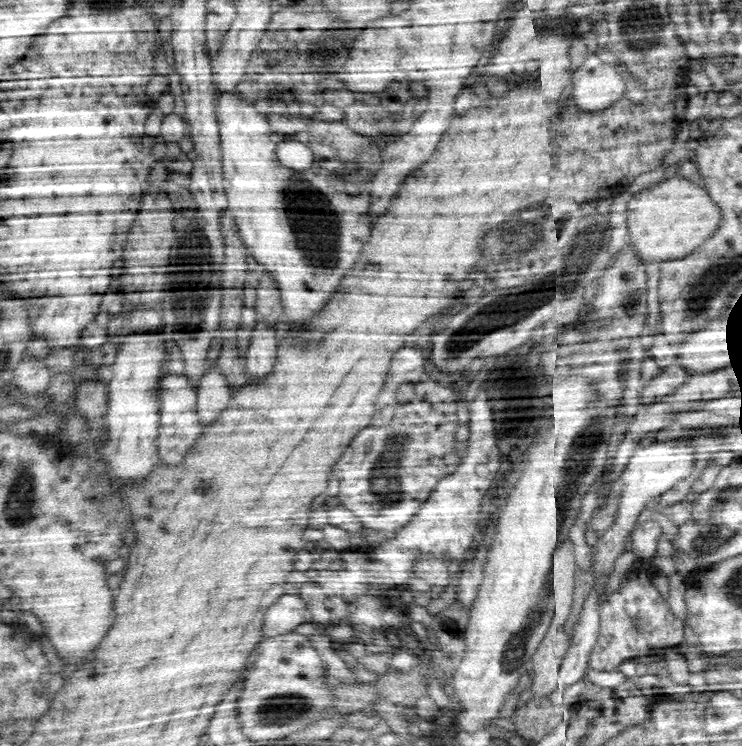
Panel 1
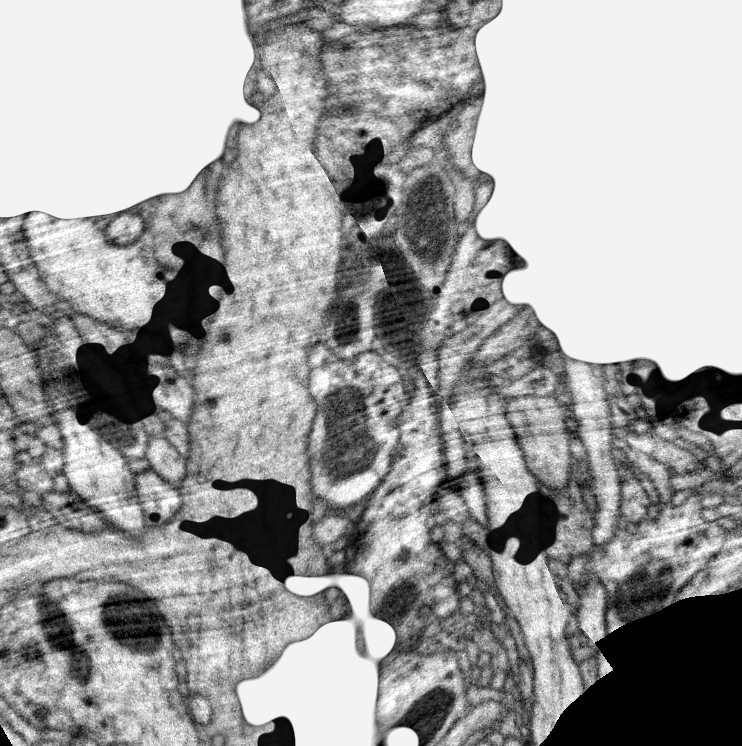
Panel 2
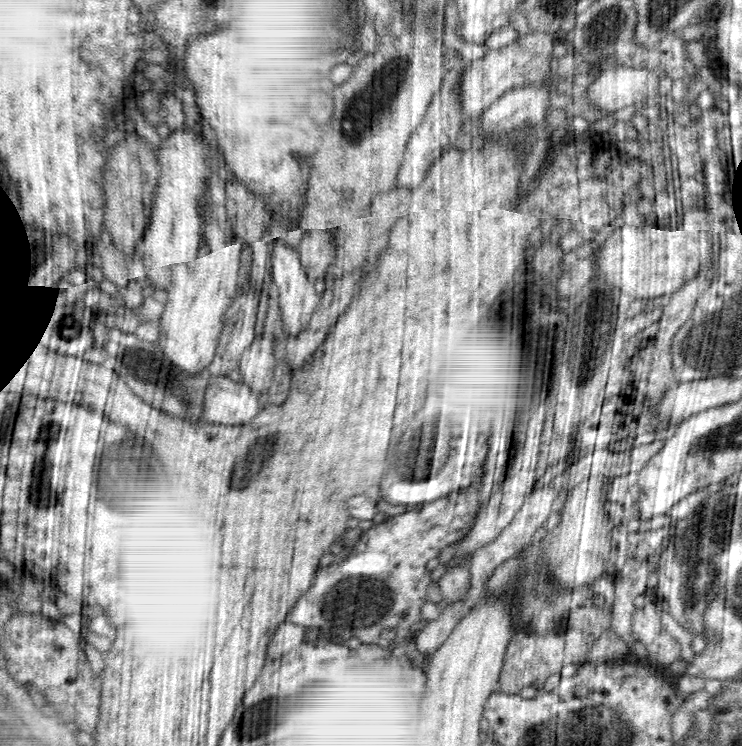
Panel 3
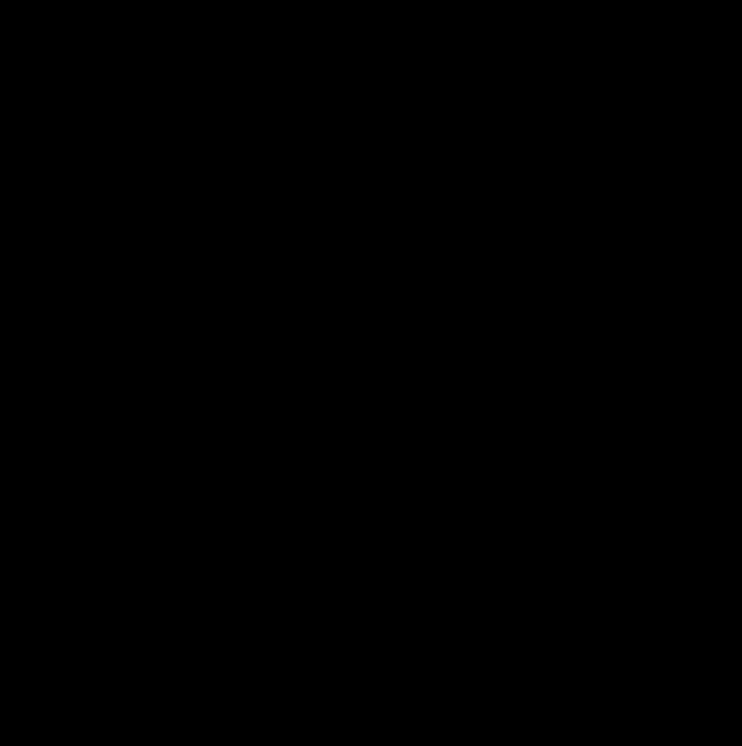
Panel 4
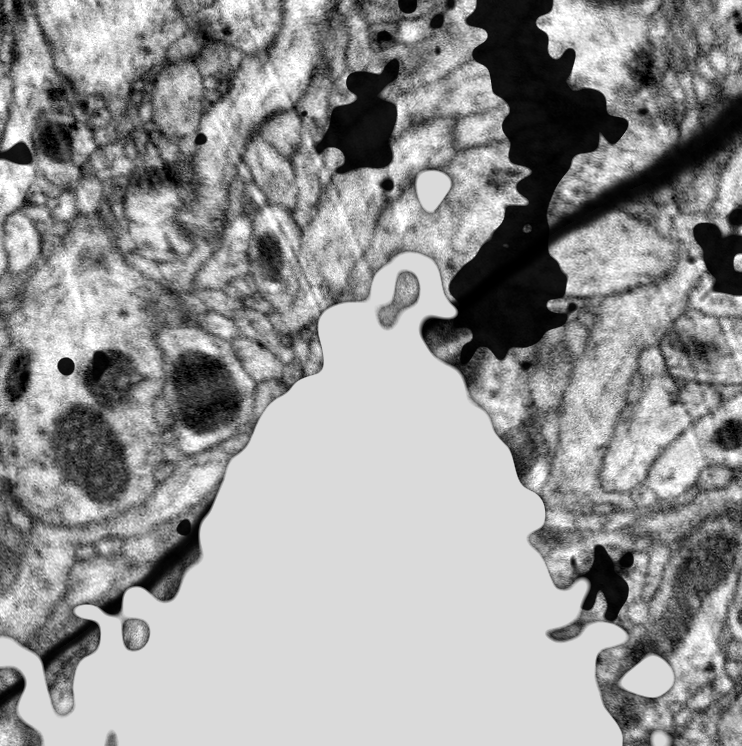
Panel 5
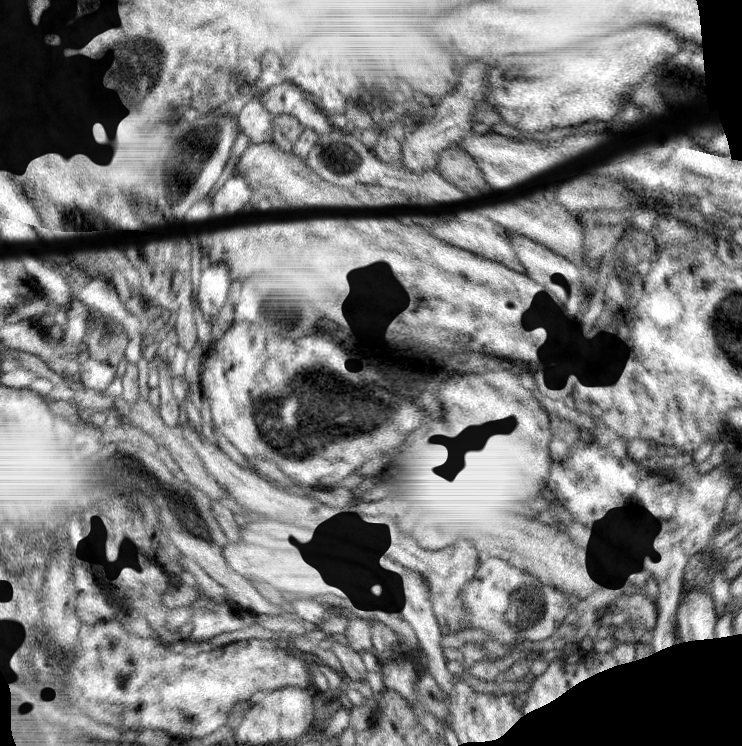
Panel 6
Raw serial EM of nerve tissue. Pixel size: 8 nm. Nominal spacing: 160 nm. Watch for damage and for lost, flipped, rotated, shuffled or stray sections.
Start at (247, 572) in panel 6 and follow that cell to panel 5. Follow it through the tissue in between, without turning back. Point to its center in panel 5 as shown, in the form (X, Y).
(668, 407)

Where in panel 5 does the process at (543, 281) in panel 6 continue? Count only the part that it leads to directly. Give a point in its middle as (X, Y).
(481, 129)

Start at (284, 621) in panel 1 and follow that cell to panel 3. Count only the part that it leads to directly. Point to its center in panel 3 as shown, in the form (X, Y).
(286, 637)

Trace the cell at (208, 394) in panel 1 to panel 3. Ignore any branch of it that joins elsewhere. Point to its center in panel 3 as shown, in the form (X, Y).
(258, 365)

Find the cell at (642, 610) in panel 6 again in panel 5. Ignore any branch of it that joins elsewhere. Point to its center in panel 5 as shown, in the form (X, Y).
(732, 187)

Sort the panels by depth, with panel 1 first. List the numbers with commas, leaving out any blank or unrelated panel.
1, 2, 3, 5, 6

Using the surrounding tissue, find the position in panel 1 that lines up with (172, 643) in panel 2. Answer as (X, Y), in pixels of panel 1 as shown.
(130, 527)

